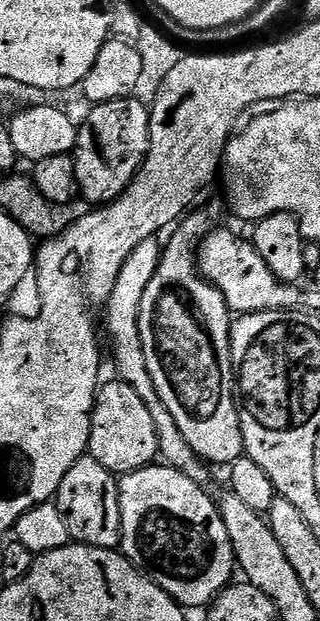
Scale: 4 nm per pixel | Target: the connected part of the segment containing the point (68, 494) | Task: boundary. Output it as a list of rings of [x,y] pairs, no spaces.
[[[90,457],[78,459],[73,469],[65,473],[53,502],[61,509],[61,517],[65,517],[65,525],[69,525],[69,533],[74,542],[84,543],[87,547],[100,547],[106,551],[120,546],[123,526],[119,479],[109,469],[105,469],[101,461]]]

